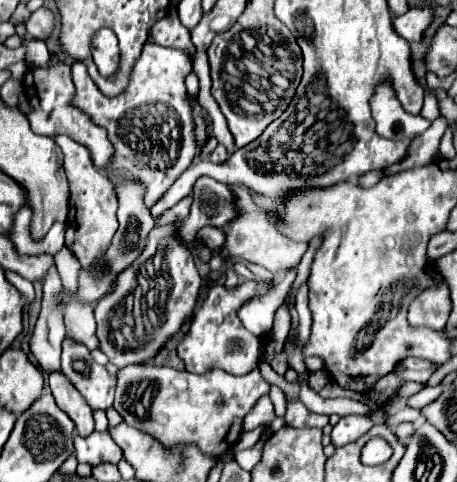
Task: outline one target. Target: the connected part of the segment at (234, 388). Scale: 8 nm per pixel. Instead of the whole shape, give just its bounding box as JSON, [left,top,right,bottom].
[114,364,270,456]

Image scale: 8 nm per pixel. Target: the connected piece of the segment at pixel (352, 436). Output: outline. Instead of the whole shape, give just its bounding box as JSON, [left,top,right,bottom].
[330,416,374,448]

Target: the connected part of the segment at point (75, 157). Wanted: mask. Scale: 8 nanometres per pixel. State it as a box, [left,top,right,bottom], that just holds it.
[54,136,118,268]

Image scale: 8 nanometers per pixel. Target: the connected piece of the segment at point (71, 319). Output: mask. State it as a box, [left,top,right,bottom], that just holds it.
[64,300,98,348]

